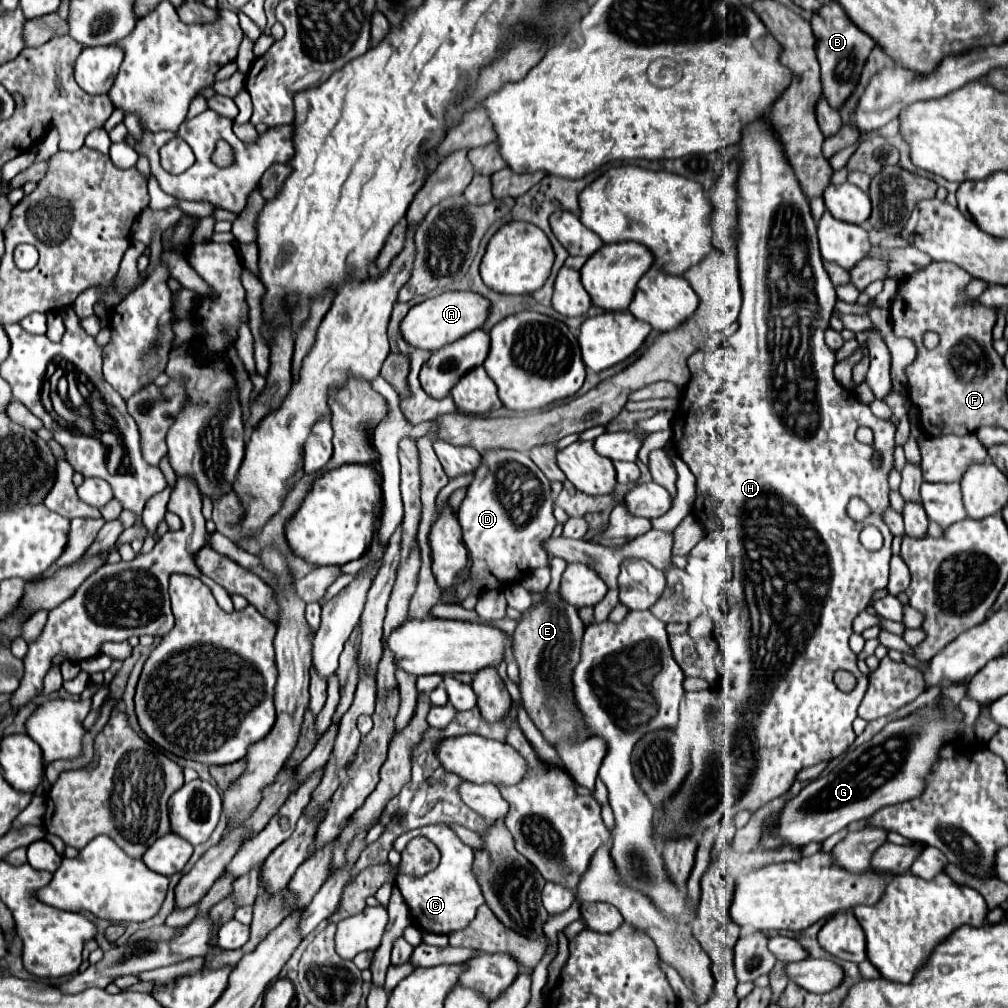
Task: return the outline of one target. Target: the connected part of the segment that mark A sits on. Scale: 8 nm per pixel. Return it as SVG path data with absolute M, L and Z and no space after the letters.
M446 291L432 299L426 299L420 305L414 305L400 323L400 331L412 347L438 351L440 347L464 337L466 333L480 329L488 319L488 311L490 311L488 299L474 291Z

